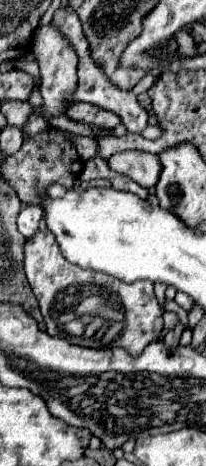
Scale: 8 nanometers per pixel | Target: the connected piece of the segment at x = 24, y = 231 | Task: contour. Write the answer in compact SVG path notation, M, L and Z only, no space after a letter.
M23 205L21 213L19 213L19 219L17 219L19 233L25 239L31 239L39 231L41 217L43 217L43 213L41 213L41 207L39 205Z

